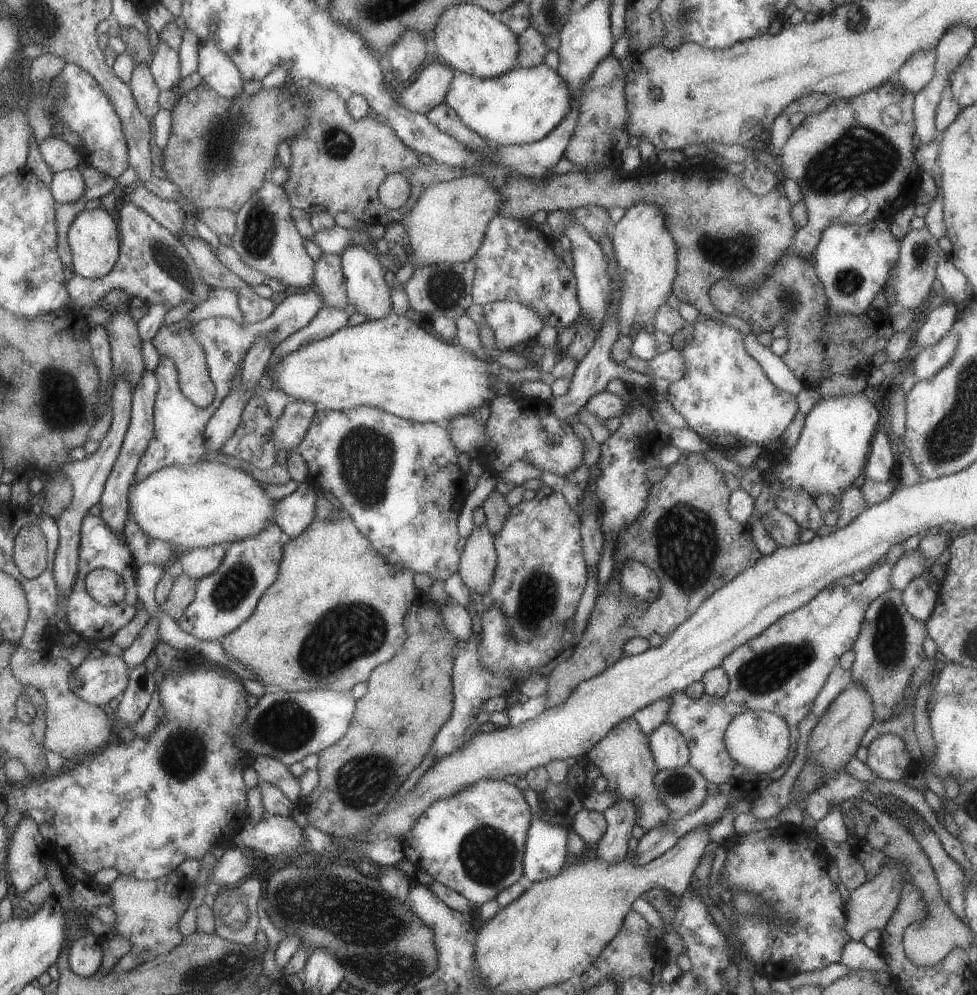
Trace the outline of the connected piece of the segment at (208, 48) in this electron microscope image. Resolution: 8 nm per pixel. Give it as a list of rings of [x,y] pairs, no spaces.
[[[213,39],[199,43],[197,47],[198,65],[197,74],[201,82],[208,84],[220,97],[231,98],[242,91],[243,80],[239,70],[229,60],[229,57],[220,51]]]

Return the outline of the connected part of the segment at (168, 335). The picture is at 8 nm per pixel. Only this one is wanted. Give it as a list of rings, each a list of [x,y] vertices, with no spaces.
[[[182,319],[173,325],[162,325],[153,337],[152,345],[159,355],[171,357],[178,372],[178,386],[183,396],[186,396],[195,406],[205,408],[212,401],[214,386],[208,375],[202,347],[195,342],[194,334],[190,332],[190,326],[193,324],[195,322]]]

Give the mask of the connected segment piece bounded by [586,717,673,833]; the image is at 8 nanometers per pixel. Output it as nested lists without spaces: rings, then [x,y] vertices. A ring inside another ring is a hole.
[[[633,717],[618,722],[586,752],[586,757],[588,765],[597,766],[600,776],[608,782],[605,790],[611,794],[614,802],[626,800],[636,809],[634,824],[645,833],[673,820],[667,806],[656,793],[654,776],[660,768],[655,764],[650,751],[648,736],[638,727]]]

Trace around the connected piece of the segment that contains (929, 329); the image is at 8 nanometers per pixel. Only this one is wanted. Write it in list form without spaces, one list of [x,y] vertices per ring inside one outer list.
[[[945,300],[926,314],[925,322],[913,336],[917,348],[929,348],[941,340],[950,331],[959,309],[953,301]]]

